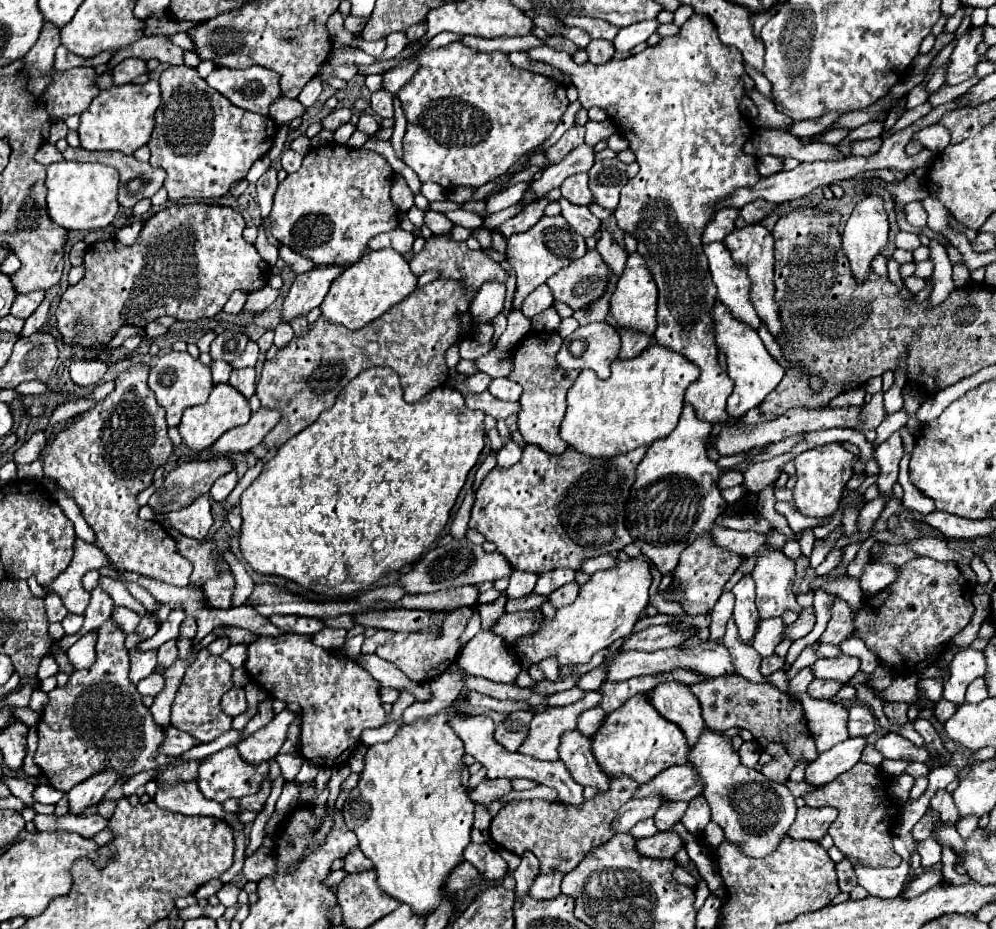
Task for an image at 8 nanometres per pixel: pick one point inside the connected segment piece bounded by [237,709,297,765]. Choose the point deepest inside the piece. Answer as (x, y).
(265, 744)

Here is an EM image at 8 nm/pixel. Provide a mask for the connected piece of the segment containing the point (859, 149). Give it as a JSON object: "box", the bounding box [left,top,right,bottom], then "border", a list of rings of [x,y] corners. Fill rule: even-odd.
{"box":[851,137,881,157],"border":[[[877,137],[877,139],[869,139],[869,141],[859,141],[851,147],[853,147],[853,155],[865,155],[867,157],[867,155],[877,153],[877,149],[881,147],[881,139]]]}

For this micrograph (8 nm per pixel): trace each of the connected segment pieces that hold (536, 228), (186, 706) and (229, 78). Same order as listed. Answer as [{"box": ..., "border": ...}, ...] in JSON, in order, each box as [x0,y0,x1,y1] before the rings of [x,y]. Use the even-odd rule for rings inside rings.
[{"box":[507,215,587,309],"border":[[[561,215],[541,217],[529,231],[513,235],[507,243],[507,257],[509,257],[507,261],[517,273],[517,293],[513,299],[513,309],[521,309],[523,299],[535,287],[545,283],[559,269],[565,269],[567,265],[571,265],[571,261],[583,257],[585,251],[587,251],[585,239],[579,233],[575,233],[575,229],[571,229]]]},{"box":[171,649,233,743],"border":[[[201,649],[195,661],[187,667],[185,677],[179,685],[179,691],[175,695],[175,701],[171,707],[171,725],[193,735],[201,743],[209,743],[217,739],[219,735],[227,733],[231,729],[233,719],[223,713],[219,703],[221,703],[223,693],[227,693],[233,687],[231,673],[233,673],[233,667],[223,657],[217,657],[209,653],[207,649]]]},{"box":[205,67,281,115],"border":[[[265,67],[249,69],[213,69],[205,79],[209,87],[227,97],[233,105],[269,115],[269,105],[281,97],[279,73]]]}]

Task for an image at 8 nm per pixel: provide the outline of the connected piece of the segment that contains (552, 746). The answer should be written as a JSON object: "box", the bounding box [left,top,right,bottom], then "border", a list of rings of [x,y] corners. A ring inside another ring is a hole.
{"box":[519,691,601,761],"border":[[[587,691],[585,697],[567,707],[547,707],[543,713],[537,713],[529,725],[529,735],[519,747],[519,753],[531,755],[539,761],[557,761],[559,739],[567,729],[577,727],[577,717],[591,707],[597,707],[601,693]]]}

